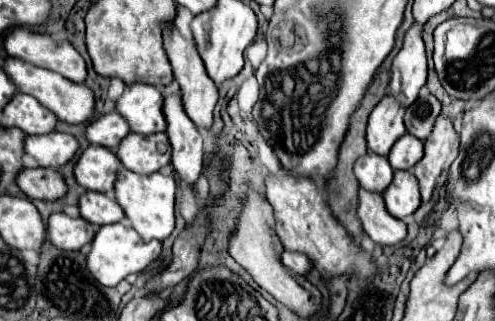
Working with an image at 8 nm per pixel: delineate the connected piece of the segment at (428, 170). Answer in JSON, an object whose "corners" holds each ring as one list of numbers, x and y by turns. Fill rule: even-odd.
{"corners":[[441,114,437,118,437,122,435,122,433,132,429,134,429,138,425,142,425,156,423,156,423,160,413,168,413,174,419,180,421,200,423,202,429,202,431,200,435,182,437,182,439,174,443,172,443,168,449,162,451,140,453,140,455,132,457,132,455,124]]}

